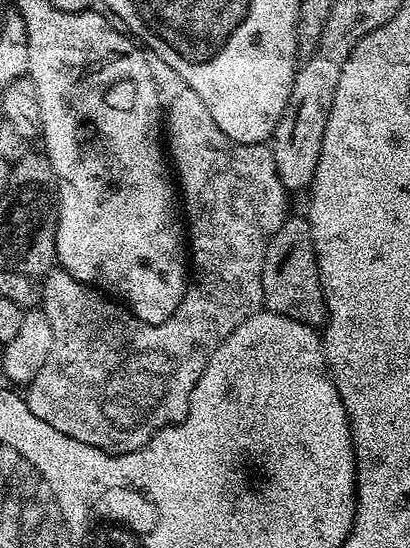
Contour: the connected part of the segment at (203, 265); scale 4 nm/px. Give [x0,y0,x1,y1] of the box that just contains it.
[25,89,288,453]

